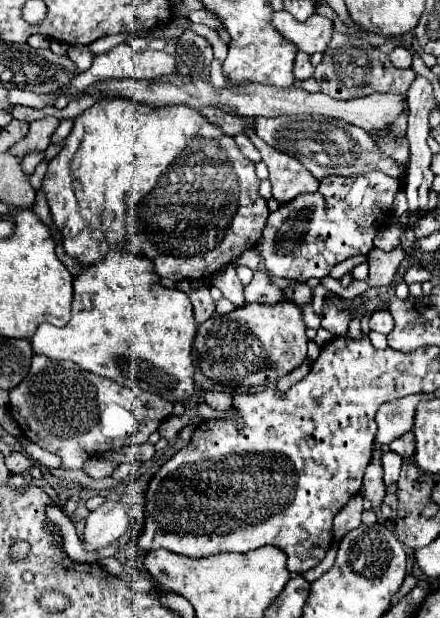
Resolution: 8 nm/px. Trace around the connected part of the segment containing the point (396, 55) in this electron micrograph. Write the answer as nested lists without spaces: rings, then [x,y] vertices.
[[[404,47],[392,49],[392,51],[388,53],[388,57],[390,57],[390,61],[392,61],[398,69],[408,69],[410,63],[412,63],[412,55],[410,55]]]

